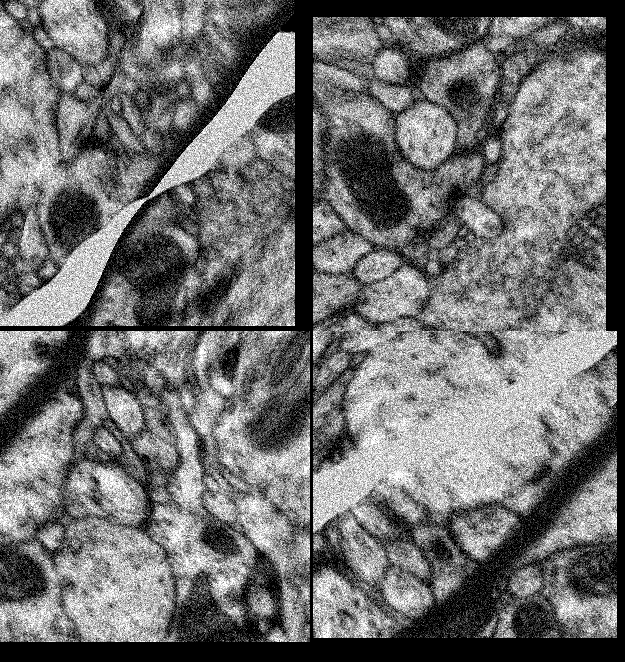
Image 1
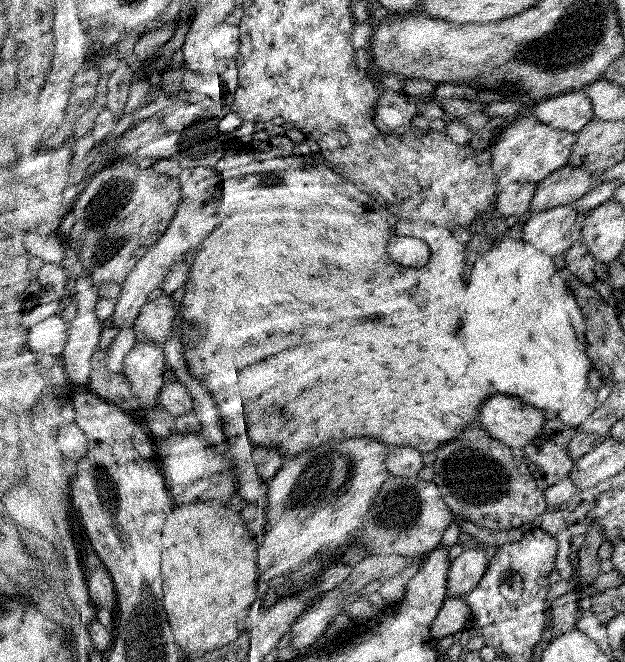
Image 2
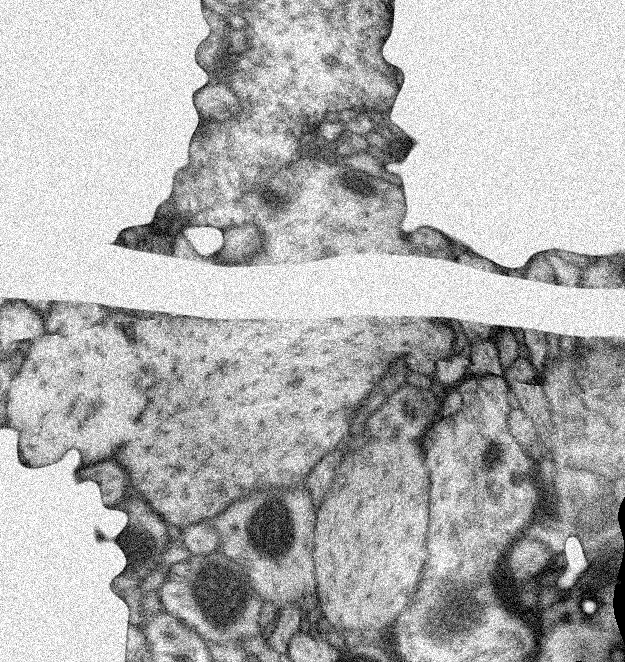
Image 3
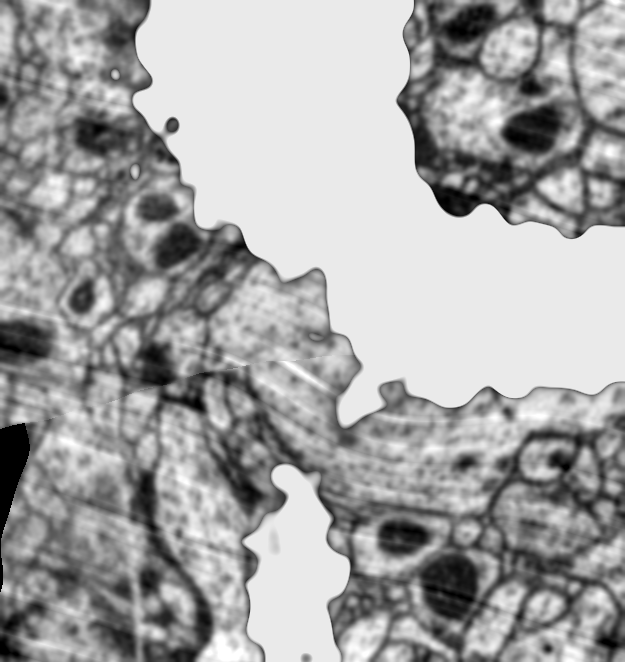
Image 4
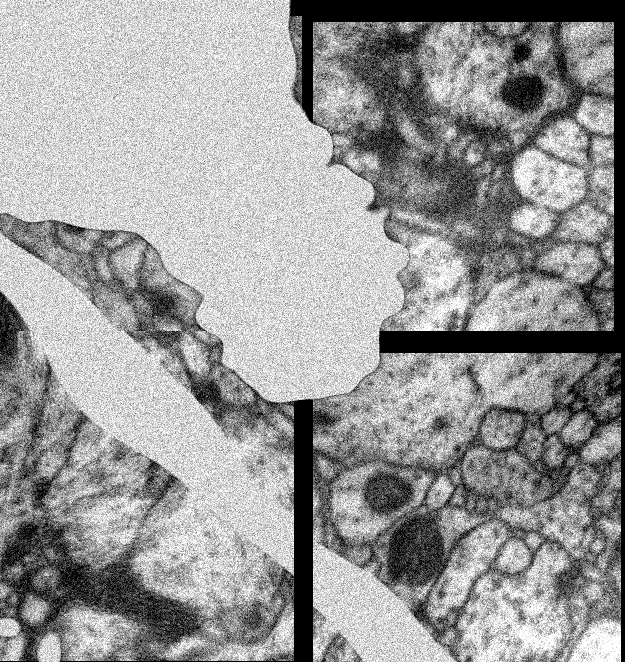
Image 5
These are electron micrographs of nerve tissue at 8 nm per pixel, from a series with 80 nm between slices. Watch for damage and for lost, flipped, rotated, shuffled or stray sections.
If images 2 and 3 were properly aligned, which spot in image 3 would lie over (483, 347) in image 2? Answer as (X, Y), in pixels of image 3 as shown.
(117, 413)

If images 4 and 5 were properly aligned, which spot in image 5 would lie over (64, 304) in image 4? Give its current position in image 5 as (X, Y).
(53, 228)

